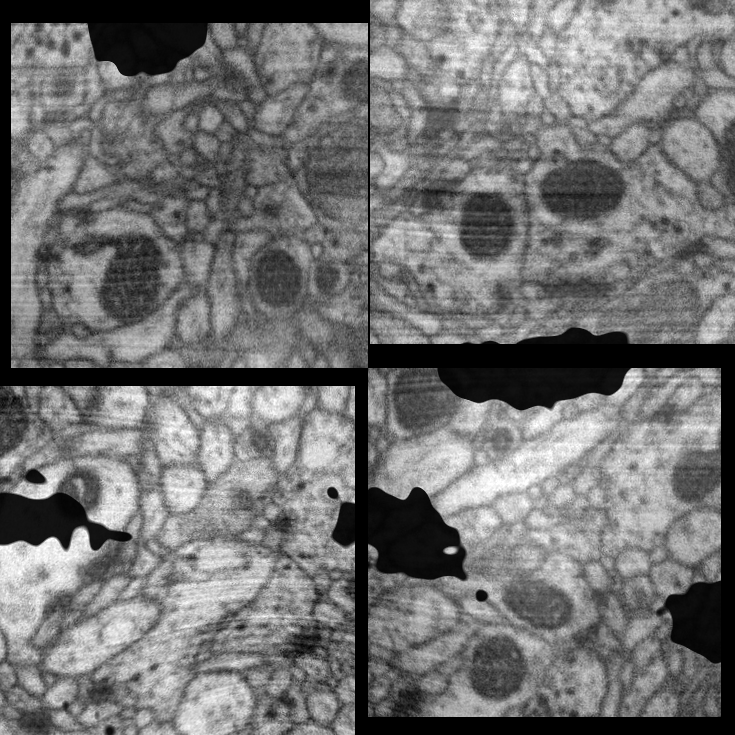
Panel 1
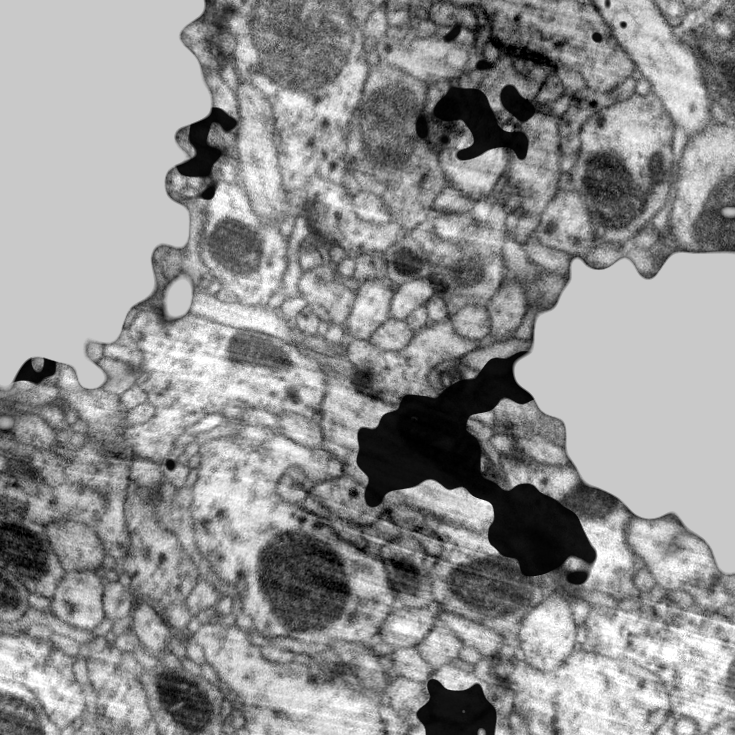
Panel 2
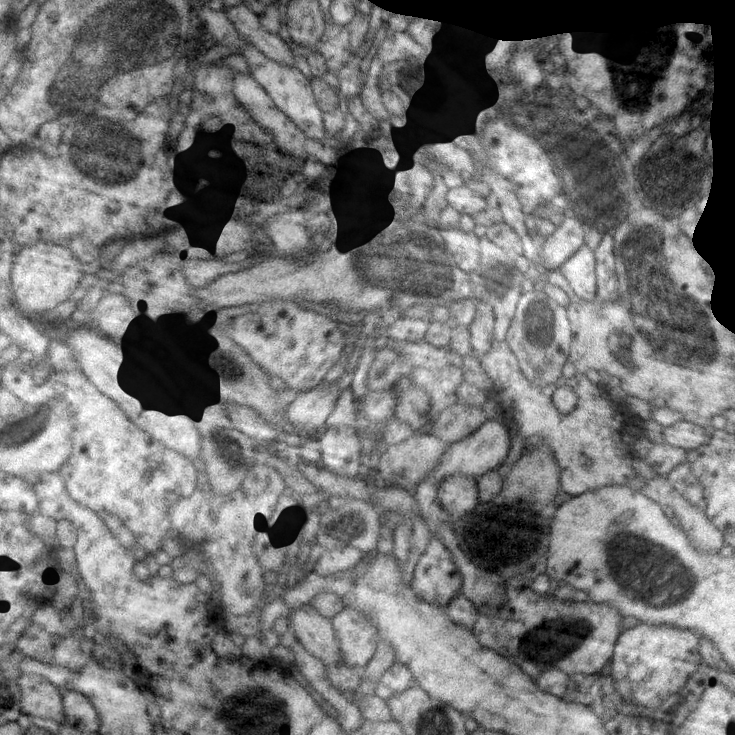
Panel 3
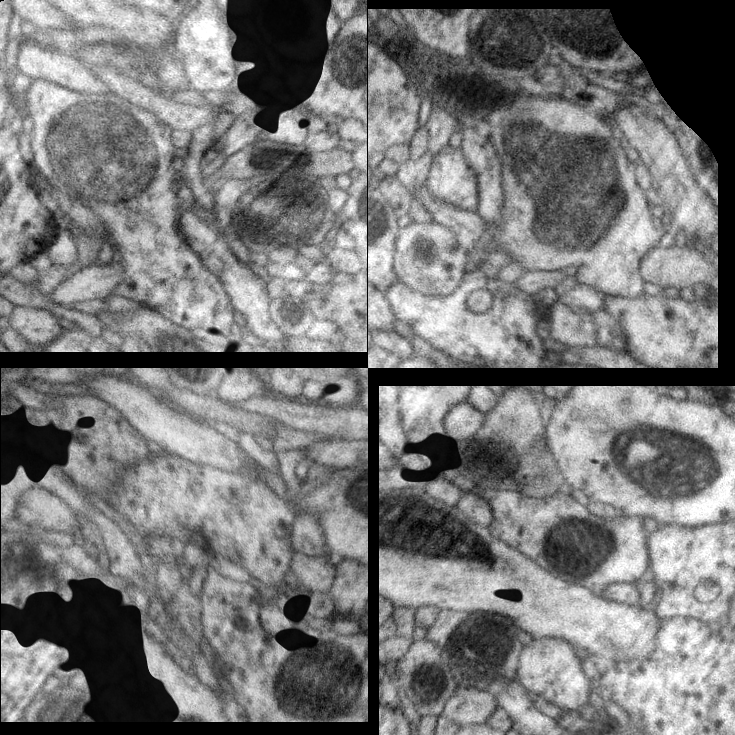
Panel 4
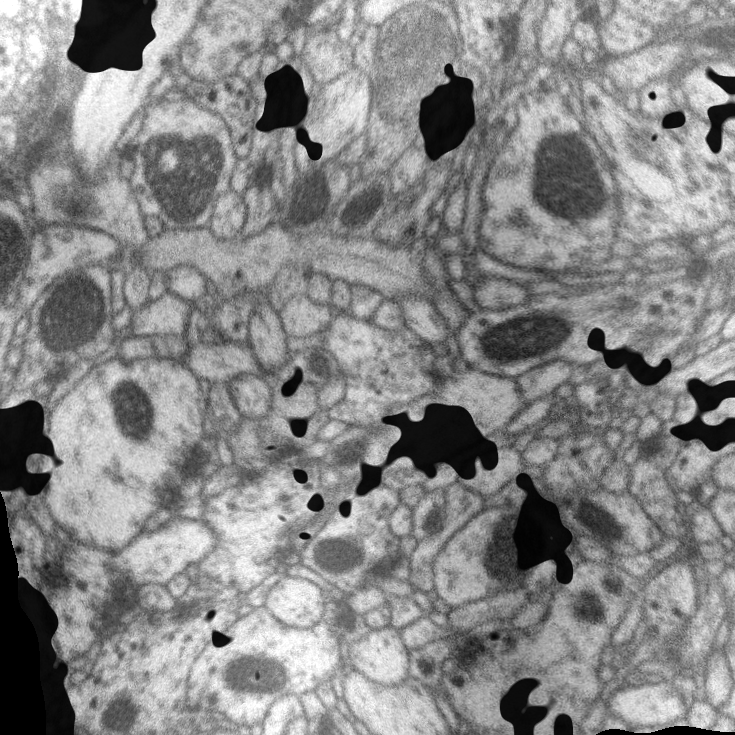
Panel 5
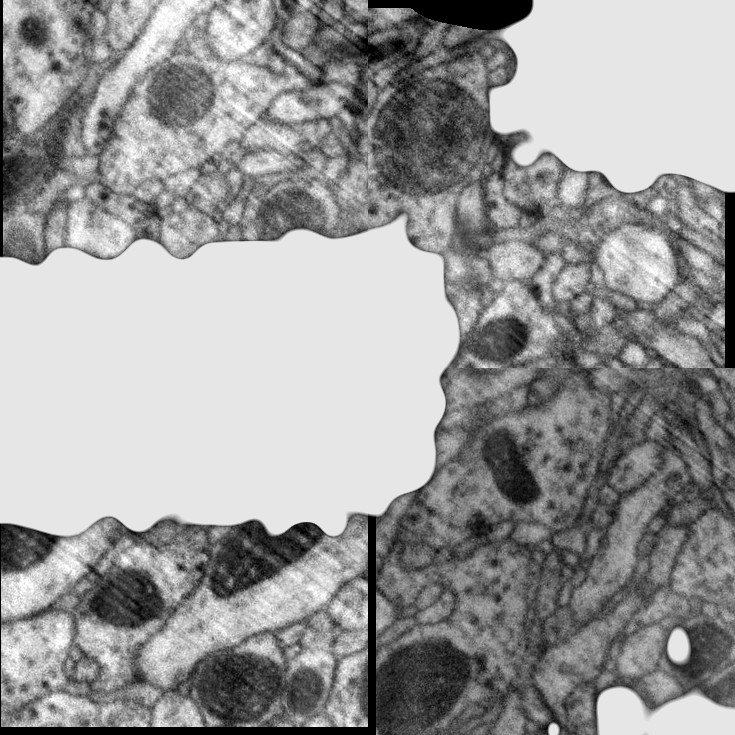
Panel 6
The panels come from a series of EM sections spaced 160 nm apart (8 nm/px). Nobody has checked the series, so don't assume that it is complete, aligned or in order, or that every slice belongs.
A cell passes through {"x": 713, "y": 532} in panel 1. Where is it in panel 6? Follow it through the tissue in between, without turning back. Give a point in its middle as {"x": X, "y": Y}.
{"x": 639, "y": 653}

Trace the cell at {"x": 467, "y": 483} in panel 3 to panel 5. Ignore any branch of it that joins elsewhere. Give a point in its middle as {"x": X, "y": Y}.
{"x": 251, "y": 396}

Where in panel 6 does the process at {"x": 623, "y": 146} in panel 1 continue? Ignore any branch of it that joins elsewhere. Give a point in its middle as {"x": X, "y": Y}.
{"x": 574, "y": 279}

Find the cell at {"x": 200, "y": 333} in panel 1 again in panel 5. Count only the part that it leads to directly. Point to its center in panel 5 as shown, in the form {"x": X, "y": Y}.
{"x": 228, "y": 216}

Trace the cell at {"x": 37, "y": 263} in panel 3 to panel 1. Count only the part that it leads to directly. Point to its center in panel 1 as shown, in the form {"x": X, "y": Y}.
{"x": 687, "y": 146}

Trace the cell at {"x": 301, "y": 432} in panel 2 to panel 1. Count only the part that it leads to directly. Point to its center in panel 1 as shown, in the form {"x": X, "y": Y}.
{"x": 472, "y": 411}

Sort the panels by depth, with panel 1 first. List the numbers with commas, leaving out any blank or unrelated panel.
1, 5, 2, 6, 4, 3

